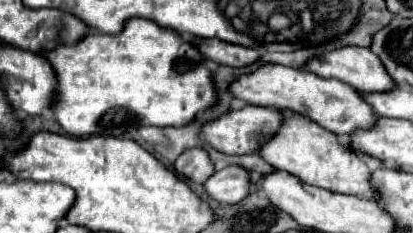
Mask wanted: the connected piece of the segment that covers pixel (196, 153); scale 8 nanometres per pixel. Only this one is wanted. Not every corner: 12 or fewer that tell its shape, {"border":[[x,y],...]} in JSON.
{"border":[[202,147],[184,151],[176,173],[204,183],[214,173],[214,163]]}

